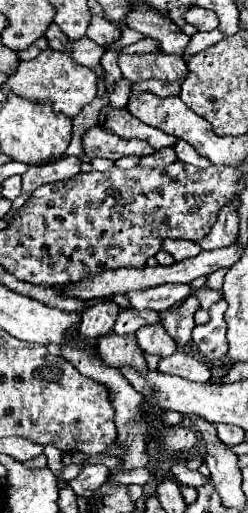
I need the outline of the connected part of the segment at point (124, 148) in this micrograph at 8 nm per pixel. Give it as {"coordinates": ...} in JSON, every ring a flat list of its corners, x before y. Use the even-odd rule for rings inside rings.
{"coordinates":[[92,126,82,134,82,152,90,158,118,160,124,156,148,156,156,150,138,138,120,138,104,126]]}

